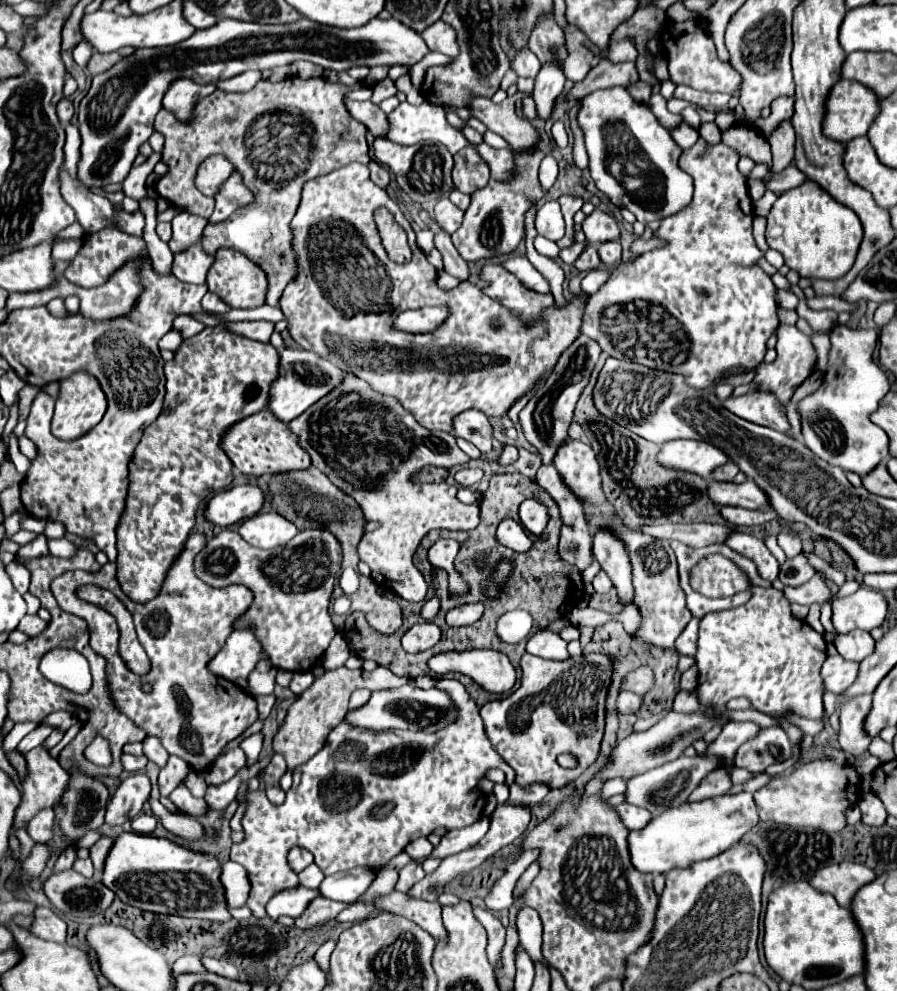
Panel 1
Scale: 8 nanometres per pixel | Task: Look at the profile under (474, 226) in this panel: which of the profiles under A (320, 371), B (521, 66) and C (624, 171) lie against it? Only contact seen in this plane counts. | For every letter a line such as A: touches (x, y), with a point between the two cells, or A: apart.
A: apart
B: apart
C: apart

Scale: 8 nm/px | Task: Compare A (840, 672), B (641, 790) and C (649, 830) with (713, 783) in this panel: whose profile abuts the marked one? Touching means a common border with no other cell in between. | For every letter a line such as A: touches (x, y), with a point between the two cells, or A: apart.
A: apart
B: touches (703, 779)
C: touches (707, 798)

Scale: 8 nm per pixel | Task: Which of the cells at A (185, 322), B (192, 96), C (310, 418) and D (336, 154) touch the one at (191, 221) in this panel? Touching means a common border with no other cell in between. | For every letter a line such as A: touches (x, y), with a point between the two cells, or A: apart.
A: apart
B: apart
C: apart
D: touches (195, 214)

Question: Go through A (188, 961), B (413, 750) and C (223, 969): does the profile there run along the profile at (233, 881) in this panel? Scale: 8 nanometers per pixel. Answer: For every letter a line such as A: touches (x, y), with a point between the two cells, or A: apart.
A: apart
B: touches (248, 878)
C: apart

